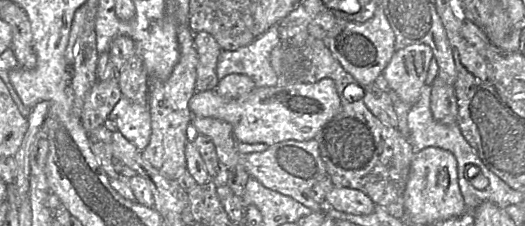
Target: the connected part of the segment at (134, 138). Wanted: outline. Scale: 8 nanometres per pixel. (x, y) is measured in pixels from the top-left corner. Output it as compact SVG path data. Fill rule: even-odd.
M122 97L110 112L108 120L140 152L146 148L151 135L148 105L141 105Z

